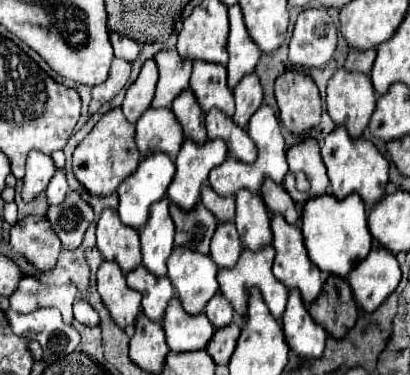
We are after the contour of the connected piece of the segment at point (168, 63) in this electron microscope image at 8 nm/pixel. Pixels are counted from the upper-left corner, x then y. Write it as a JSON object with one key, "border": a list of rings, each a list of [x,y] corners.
{"border":[[[164,48],[156,52],[154,60],[160,70],[160,80],[156,86],[156,96],[152,100],[152,106],[164,108],[164,106],[170,106],[172,100],[188,86],[192,62],[184,62],[178,56],[176,48]]]}

